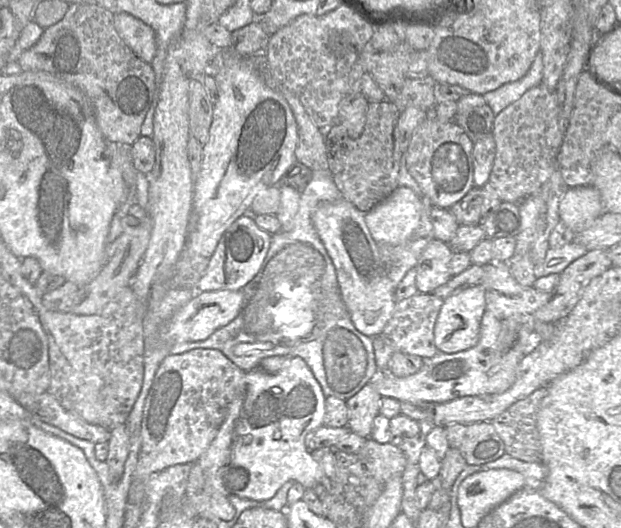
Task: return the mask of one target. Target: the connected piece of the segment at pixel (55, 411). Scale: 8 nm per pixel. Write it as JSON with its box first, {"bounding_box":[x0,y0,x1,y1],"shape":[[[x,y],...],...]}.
{"bounding_box":[16,391,110,444],"shape":[[[45,391],[40,394],[21,394],[16,400],[40,420],[94,444],[110,439],[110,431],[90,424],[67,411],[56,398]]]}

